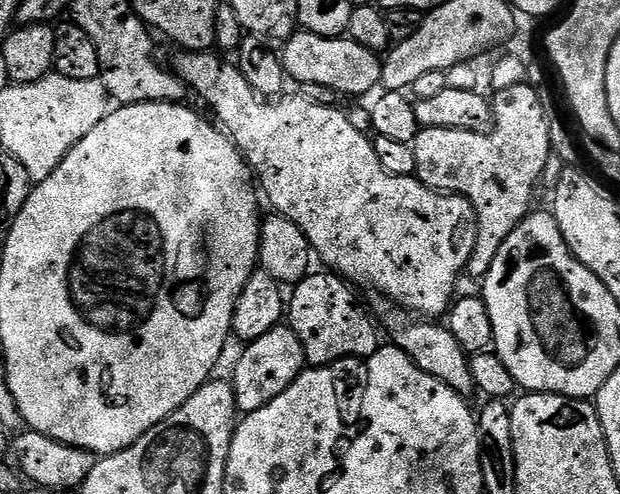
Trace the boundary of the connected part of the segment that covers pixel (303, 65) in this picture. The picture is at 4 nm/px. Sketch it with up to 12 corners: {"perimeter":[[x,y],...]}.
{"perimeter":[[297,30],[281,61],[290,81],[365,96],[382,57],[359,42]]}

